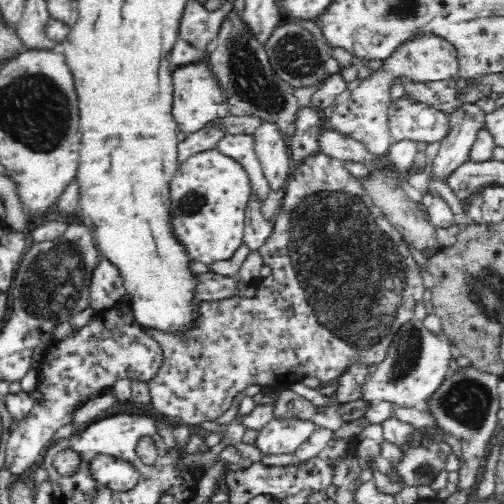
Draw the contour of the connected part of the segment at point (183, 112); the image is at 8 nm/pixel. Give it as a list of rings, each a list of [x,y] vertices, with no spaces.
[[[204,61],[176,68],[173,78],[173,114],[180,131],[192,134],[220,118],[222,112],[225,111],[224,97],[215,76],[212,75]]]

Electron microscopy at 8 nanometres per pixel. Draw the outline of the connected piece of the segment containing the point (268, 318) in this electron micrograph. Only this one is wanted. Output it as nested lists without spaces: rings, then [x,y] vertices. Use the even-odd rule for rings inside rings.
[[[322,152],[300,158],[300,160],[294,162],[294,165],[292,166],[292,170],[290,172],[289,180],[286,182],[282,191],[284,192],[285,196],[283,198],[278,214],[275,216],[274,221],[272,221],[272,234],[270,234],[270,236],[266,239],[266,242],[264,242],[264,244],[259,248],[259,253],[262,256],[263,264],[266,264],[266,266],[270,266],[270,268],[272,268],[272,273],[265,278],[259,279],[259,281],[256,283],[257,291],[255,297],[250,298],[250,296],[233,296],[221,301],[204,301],[201,304],[201,310],[203,311],[201,312],[202,318],[200,321],[200,328],[198,328],[198,330],[196,330],[196,332],[194,332],[192,336],[189,336],[189,339],[187,341],[180,341],[180,339],[176,339],[176,337],[173,336],[163,336],[158,332],[154,332],[148,329],[148,333],[150,333],[150,335],[152,335],[152,337],[154,337],[161,344],[164,353],[163,363],[160,367],[160,370],[158,371],[158,374],[147,384],[149,386],[149,391],[151,392],[152,406],[154,406],[154,408],[156,408],[156,410],[158,410],[160,414],[164,414],[164,416],[174,416],[174,418],[180,418],[181,424],[184,425],[198,424],[206,420],[214,421],[219,416],[222,416],[222,414],[226,412],[228,408],[230,408],[232,399],[236,396],[236,394],[238,392],[244,391],[245,388],[248,388],[248,386],[252,386],[252,384],[258,384],[262,387],[270,387],[272,389],[278,390],[280,388],[288,388],[296,382],[302,382],[303,378],[306,377],[317,378],[319,381],[322,382],[323,385],[335,383],[336,379],[339,376],[342,376],[342,373],[346,372],[347,365],[350,364],[352,361],[360,360],[363,362],[372,362],[372,364],[382,362],[386,354],[386,348],[388,347],[390,340],[392,340],[392,337],[395,336],[395,333],[400,329],[400,326],[404,322],[406,322],[407,319],[414,318],[413,308],[417,307],[415,303],[418,300],[418,302],[420,302],[420,299],[427,296],[427,291],[422,284],[420,268],[418,264],[414,261],[414,258],[410,254],[410,251],[408,251],[409,249],[407,243],[404,241],[403,236],[390,224],[390,221],[388,221],[388,219],[384,216],[384,213],[382,213],[382,211],[380,211],[380,209],[376,205],[374,205],[372,200],[370,200],[370,197],[368,197],[364,192],[362,192],[357,178],[354,177],[349,170],[346,170],[346,167],[342,164],[342,161],[340,159],[334,158],[333,156],[328,156],[327,154],[324,154]]]

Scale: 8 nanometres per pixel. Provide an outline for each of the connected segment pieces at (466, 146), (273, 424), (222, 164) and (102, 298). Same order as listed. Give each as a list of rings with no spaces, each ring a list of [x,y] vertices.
[[[466,104],[462,106],[458,112],[454,112],[449,118],[450,120],[450,132],[445,139],[441,140],[441,145],[438,154],[433,159],[432,163],[432,176],[430,176],[430,182],[428,184],[428,195],[427,197],[436,197],[444,199],[453,210],[454,223],[472,224],[474,221],[467,215],[467,211],[464,210],[464,201],[456,195],[456,192],[450,187],[449,178],[453,172],[460,168],[465,162],[468,162],[471,158],[471,150],[476,140],[476,136],[480,129],[485,128],[485,113],[475,104]]]
[[[275,416],[260,428],[255,446],[263,454],[282,454],[295,450],[312,434],[315,424],[311,419],[297,416]]]
[[[213,148],[190,154],[181,162],[177,173],[172,183],[173,227],[177,237],[187,246],[194,261],[211,265],[213,262],[230,260],[243,245],[246,209],[253,197],[252,184],[245,168],[236,159]]]
[[[101,257],[90,278],[89,306],[95,310],[110,308],[110,304],[124,296],[125,290],[118,267]]]

